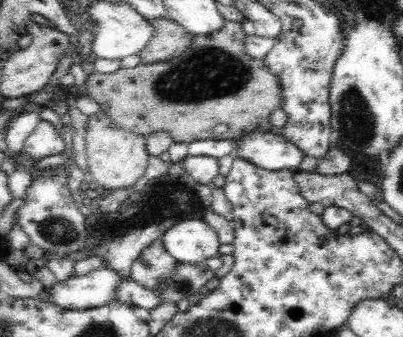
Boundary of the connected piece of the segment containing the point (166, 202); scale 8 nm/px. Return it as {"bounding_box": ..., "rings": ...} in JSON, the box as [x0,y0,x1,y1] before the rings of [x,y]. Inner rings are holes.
{"bounding_box":[78,163,211,280],"rings":[[[170,163],[168,175],[160,179],[152,179],[150,183],[150,197],[144,197],[138,203],[138,211],[130,211],[128,207],[116,213],[102,212],[100,207],[92,209],[92,213],[85,217],[86,241],[78,249],[78,253],[86,253],[88,256],[100,256],[102,267],[112,269],[121,280],[126,280],[131,275],[132,264],[145,247],[148,247],[154,239],[161,238],[166,229],[174,227],[186,219],[200,219],[211,212],[211,186],[201,185],[193,181],[184,171],[183,163]]]}

